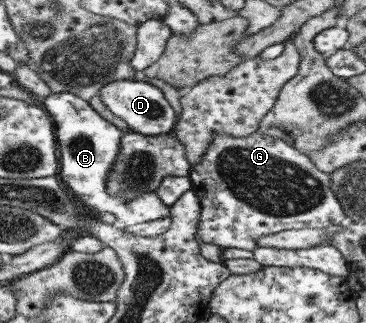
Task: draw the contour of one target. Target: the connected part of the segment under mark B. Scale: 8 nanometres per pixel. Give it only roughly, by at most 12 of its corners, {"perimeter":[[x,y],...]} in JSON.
{"perimeter":[[52,92],[57,175],[123,228],[170,216],[157,190],[109,196],[123,131],[87,100]]}

